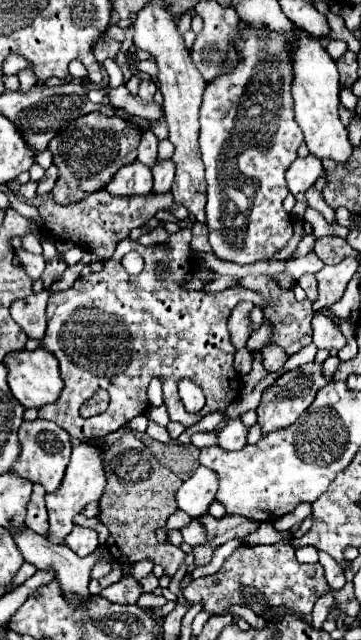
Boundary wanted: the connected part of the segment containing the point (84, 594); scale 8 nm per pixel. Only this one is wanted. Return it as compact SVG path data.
M28 528L24 530L24 534L20 534L20 538L16 538L16 544L18 544L18 550L22 552L22 556L24 556L26 562L34 564L34 566L40 568L40 570L52 568L52 570L56 572L56 580L60 582L62 590L66 592L66 596L68 596L72 602L82 602L82 600L88 598L88 594L90 594L90 592L88 592L90 570L92 570L92 566L96 564L98 556L104 554L104 550L106 550L106 546L98 546L98 550L96 550L94 554L90 554L90 556L86 556L86 558L80 558L80 556L72 554L72 550L70 550L68 546L64 546L64 544L50 544L44 536L40 536L40 534L36 534L36 532L28 530Z

